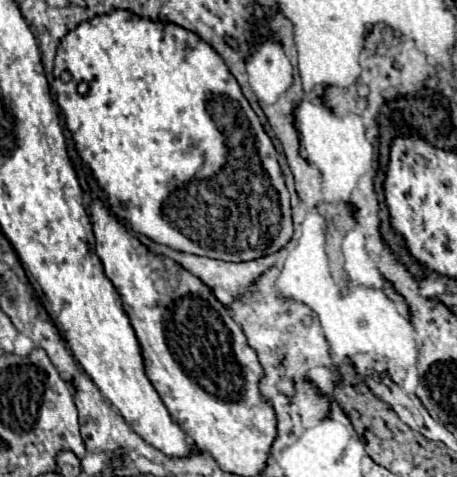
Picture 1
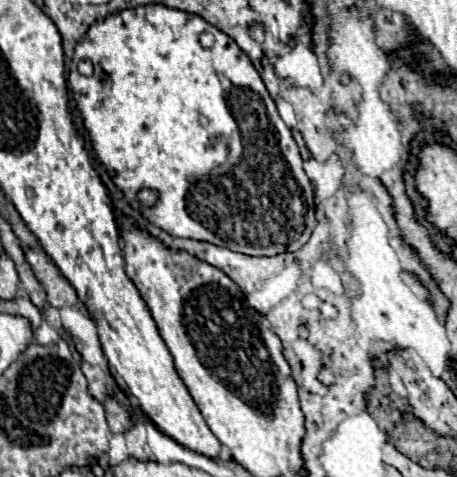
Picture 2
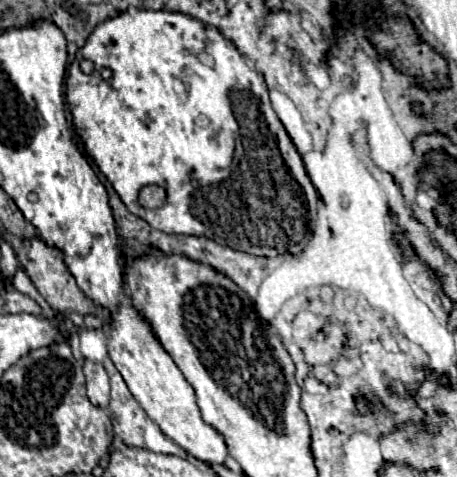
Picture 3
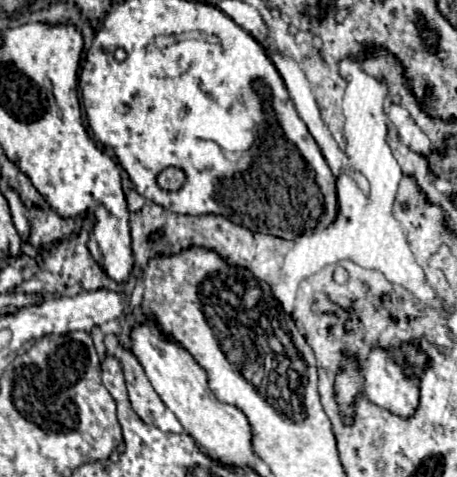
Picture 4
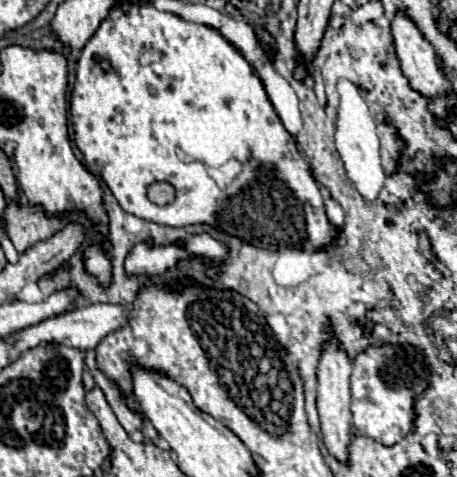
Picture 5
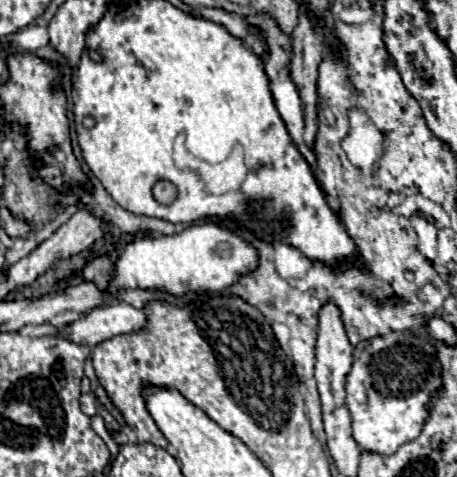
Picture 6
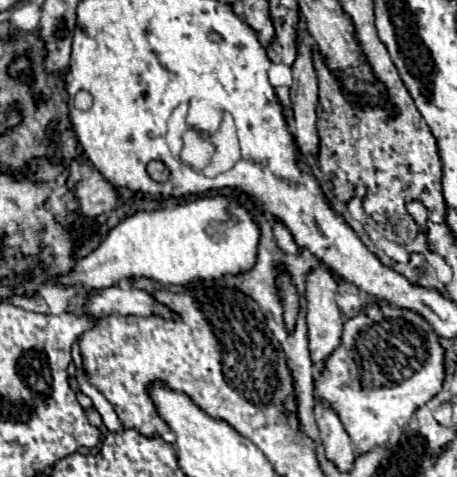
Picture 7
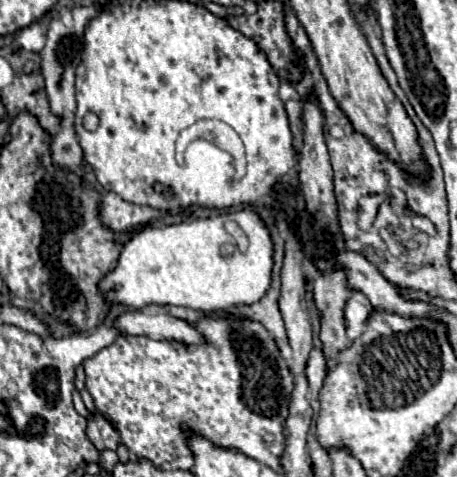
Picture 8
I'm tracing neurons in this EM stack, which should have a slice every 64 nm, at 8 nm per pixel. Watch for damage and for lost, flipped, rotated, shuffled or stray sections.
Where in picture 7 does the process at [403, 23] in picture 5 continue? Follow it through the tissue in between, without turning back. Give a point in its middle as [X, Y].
[419, 26]

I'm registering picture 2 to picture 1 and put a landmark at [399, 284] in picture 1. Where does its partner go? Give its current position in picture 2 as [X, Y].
[420, 275]

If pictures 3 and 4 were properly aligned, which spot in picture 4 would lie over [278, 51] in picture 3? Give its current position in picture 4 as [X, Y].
[292, 35]

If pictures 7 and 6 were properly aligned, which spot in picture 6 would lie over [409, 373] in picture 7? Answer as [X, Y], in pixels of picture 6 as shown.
[419, 391]

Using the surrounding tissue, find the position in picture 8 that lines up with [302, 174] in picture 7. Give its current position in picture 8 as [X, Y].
[310, 193]

